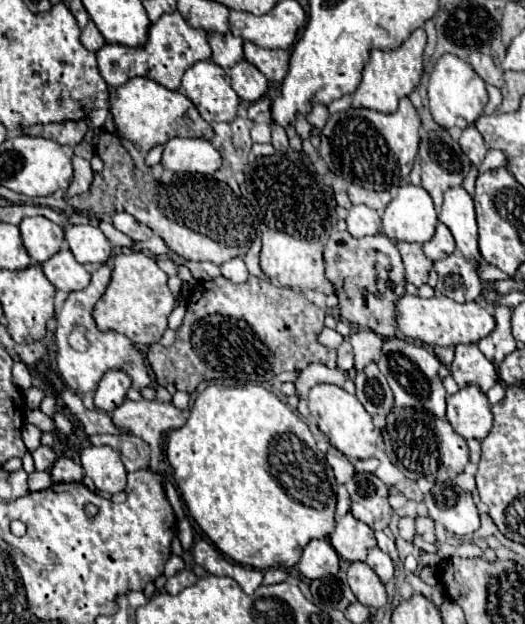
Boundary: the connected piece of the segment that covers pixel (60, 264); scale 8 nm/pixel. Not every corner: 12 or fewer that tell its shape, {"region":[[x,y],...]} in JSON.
{"region":[[69,249],[43,263],[61,291],[81,291],[91,273]]}

